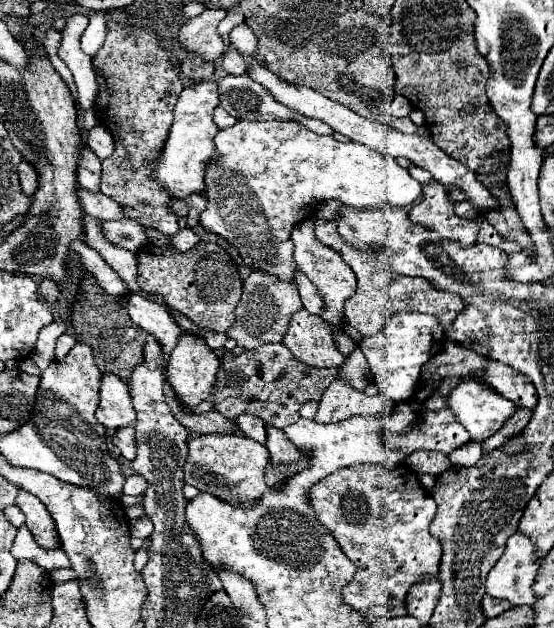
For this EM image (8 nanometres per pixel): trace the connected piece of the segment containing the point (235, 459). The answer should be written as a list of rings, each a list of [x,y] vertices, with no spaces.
[[[197,435],[189,441],[189,455],[185,463],[185,483],[207,491],[233,505],[249,505],[261,499],[269,489],[265,485],[265,465],[269,451],[265,445],[245,435]]]

